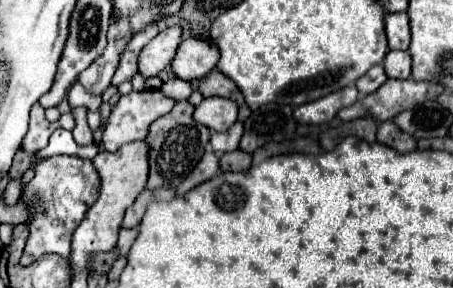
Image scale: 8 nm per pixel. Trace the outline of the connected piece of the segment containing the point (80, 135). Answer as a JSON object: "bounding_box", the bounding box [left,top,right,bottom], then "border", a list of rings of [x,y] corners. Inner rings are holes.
{"bounding_box":[72,108,94,146],"border":[[[74,108],[72,110],[74,116],[76,116],[76,128],[74,128],[74,140],[84,146],[84,144],[92,144],[94,138],[92,138],[92,130],[88,128],[86,124],[86,110],[84,108]]]}

